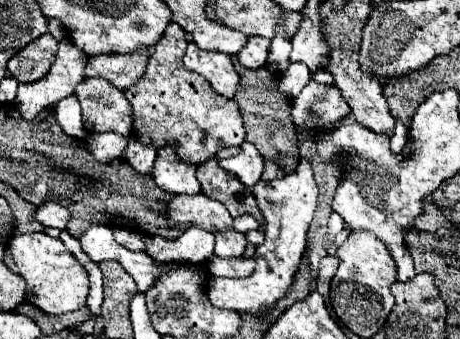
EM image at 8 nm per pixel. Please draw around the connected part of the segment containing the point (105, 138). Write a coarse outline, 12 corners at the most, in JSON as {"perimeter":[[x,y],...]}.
{"perimeter":[[88,135],[86,151],[100,163],[124,159],[128,139]]}

